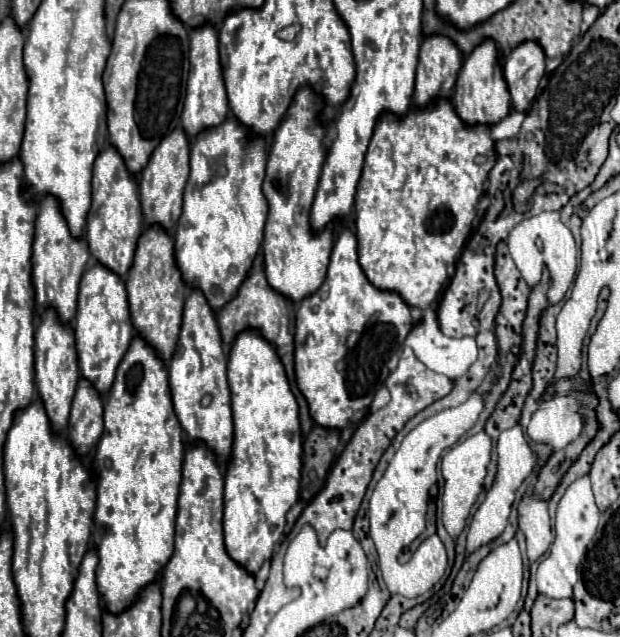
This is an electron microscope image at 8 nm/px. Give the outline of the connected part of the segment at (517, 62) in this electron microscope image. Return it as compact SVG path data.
M523 41L517 45L503 63L505 79L509 85L511 101L517 111L527 111L535 99L535 91L545 73L545 53L537 41Z

